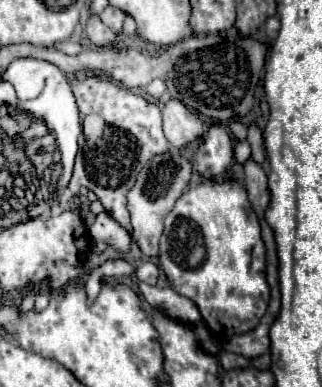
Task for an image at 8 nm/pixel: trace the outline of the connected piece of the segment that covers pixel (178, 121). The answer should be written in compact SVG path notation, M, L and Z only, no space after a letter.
M168 99L164 103L162 117L164 117L164 135L176 149L184 149L186 143L194 141L204 133L204 123L200 121L200 117L178 99Z

